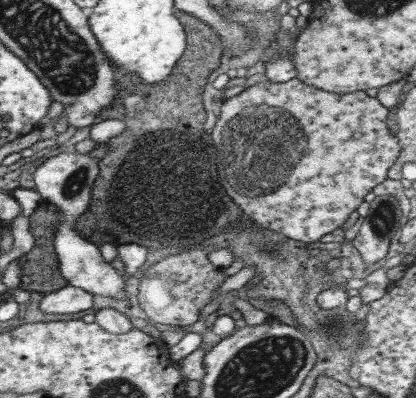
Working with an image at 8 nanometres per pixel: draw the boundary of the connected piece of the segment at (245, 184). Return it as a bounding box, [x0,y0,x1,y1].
[211,78,400,243]

